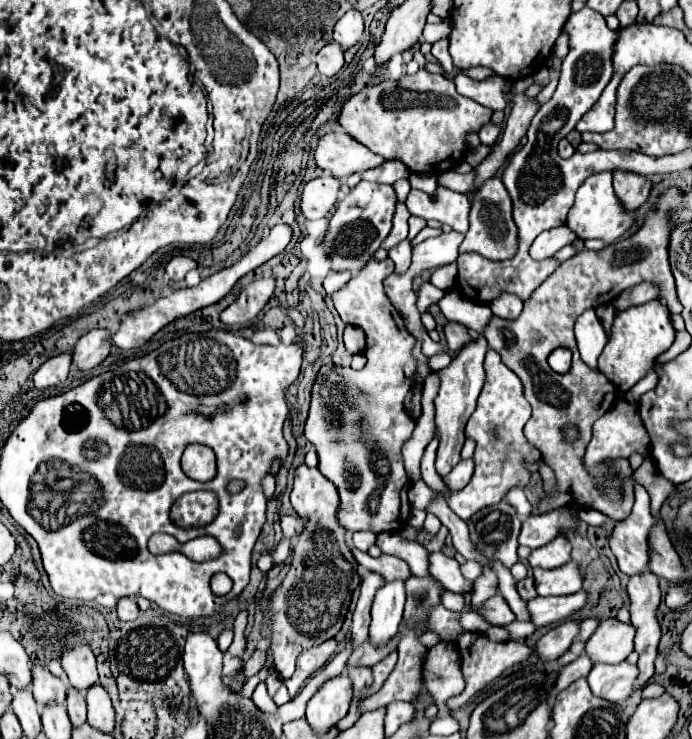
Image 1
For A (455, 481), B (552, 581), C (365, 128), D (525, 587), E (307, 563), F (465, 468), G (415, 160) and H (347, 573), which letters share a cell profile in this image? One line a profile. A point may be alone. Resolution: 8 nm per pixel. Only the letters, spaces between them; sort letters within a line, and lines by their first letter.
A F
B
C G
D
E H

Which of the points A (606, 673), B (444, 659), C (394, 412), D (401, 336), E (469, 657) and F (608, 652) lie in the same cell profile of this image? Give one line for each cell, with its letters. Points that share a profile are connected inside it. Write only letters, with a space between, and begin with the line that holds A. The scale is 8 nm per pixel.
A
B
C D
E
F

